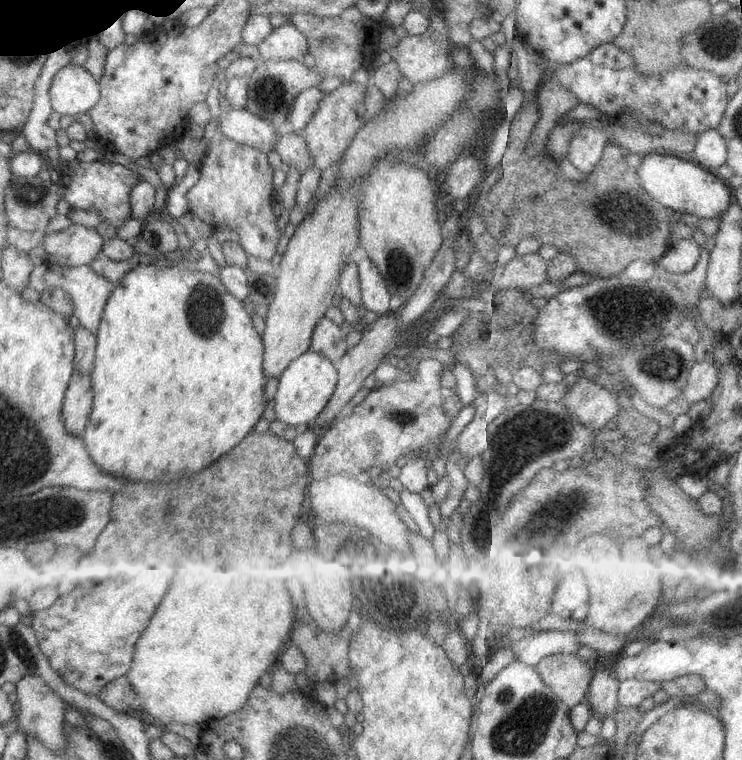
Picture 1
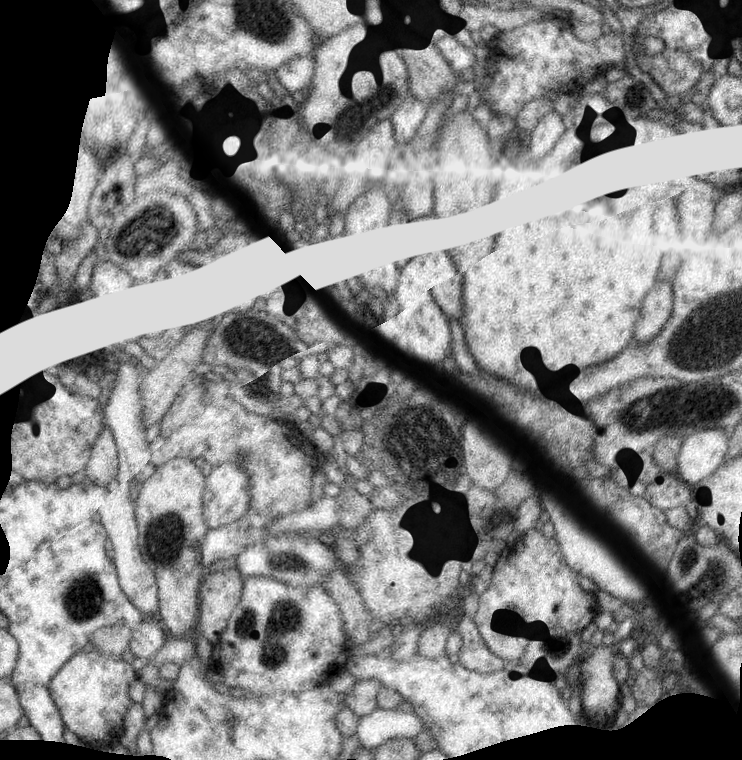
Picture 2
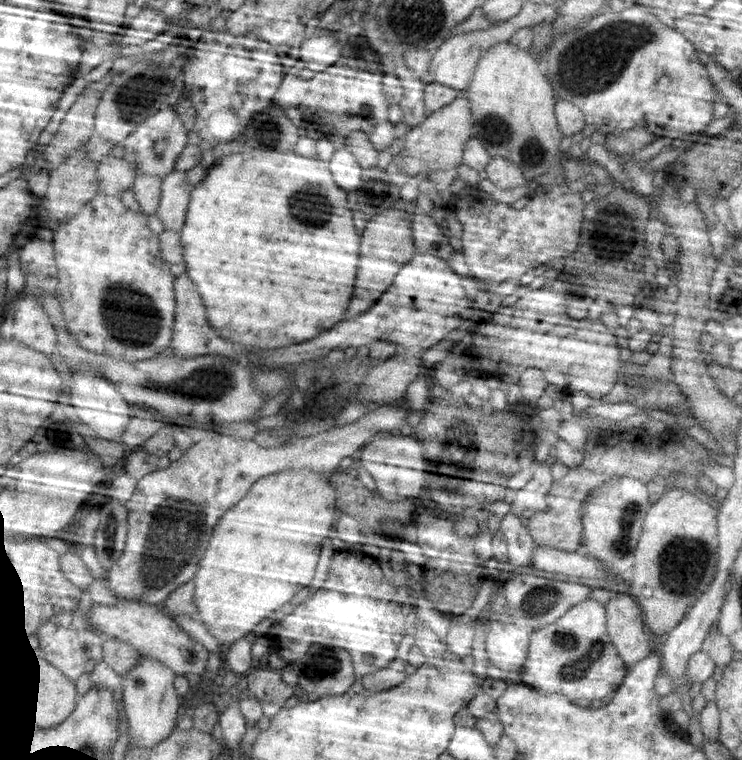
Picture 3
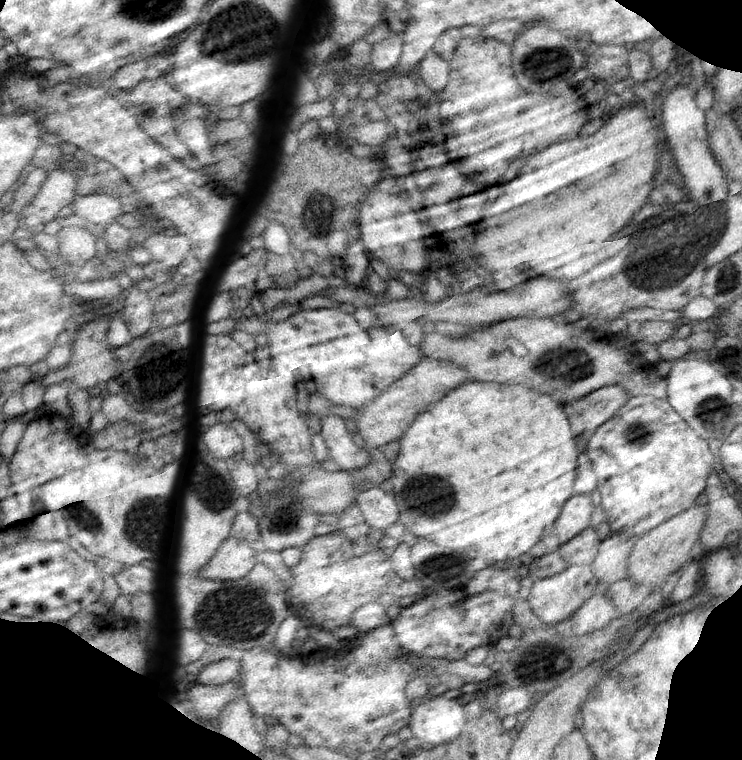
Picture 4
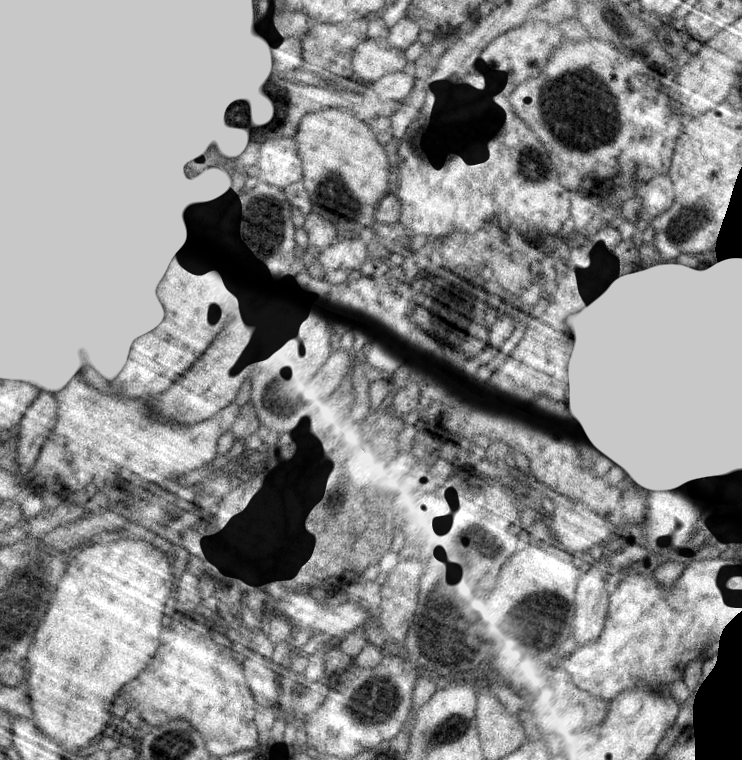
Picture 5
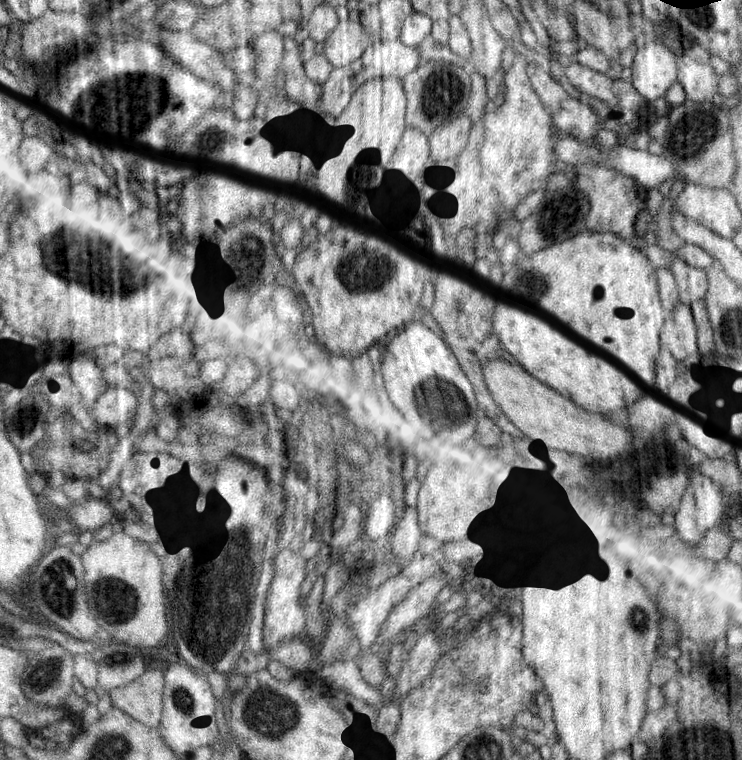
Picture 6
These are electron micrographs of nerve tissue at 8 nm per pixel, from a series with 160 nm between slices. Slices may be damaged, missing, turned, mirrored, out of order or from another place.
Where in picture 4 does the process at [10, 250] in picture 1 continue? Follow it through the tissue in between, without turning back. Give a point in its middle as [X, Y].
[610, 565]

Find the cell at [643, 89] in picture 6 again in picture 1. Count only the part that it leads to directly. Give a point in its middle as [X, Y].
[74, 94]

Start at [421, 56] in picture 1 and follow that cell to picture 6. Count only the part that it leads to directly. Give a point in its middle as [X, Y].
[345, 43]

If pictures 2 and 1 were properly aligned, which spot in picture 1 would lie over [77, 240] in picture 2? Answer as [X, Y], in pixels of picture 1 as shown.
[713, 352]

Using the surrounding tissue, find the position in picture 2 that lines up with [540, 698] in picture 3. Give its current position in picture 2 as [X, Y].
[308, 690]

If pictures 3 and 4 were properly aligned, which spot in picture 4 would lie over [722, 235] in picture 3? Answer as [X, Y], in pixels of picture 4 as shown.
[60, 314]

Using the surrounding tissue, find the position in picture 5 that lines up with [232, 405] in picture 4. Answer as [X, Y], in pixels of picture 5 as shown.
[351, 298]

